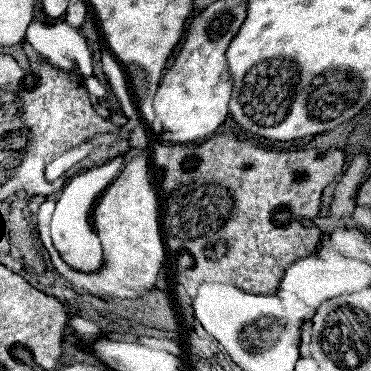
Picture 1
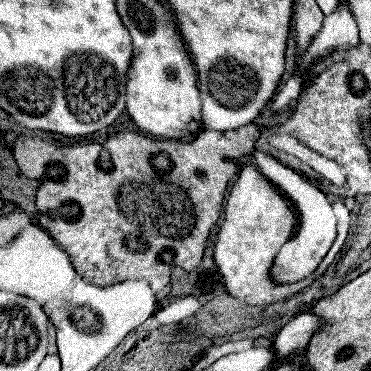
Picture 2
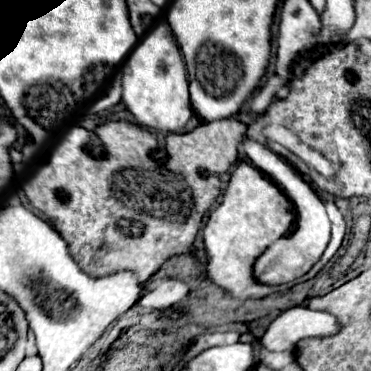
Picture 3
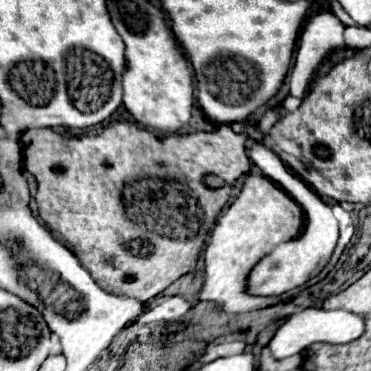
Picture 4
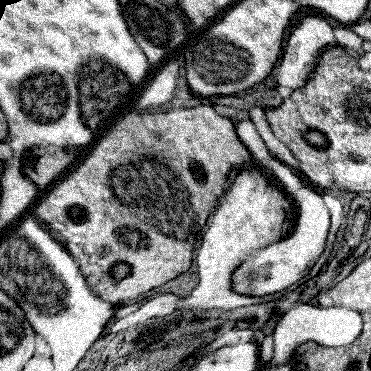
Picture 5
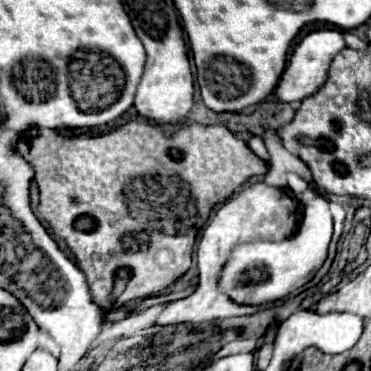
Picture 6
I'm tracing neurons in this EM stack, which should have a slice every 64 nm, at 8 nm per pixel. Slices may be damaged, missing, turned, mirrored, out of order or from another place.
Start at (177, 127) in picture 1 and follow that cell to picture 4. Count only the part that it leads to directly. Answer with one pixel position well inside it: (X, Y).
(156, 85)

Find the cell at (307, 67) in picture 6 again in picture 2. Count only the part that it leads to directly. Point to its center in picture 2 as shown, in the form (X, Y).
(309, 17)

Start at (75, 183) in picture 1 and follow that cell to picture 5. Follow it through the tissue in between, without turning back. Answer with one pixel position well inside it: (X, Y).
(279, 266)

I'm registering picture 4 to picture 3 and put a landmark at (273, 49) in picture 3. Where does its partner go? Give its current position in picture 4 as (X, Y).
(294, 59)

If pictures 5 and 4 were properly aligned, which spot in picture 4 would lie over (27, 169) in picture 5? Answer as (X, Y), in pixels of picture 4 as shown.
(24, 150)

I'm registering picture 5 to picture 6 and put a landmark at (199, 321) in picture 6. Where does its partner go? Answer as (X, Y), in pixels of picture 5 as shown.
(195, 315)

